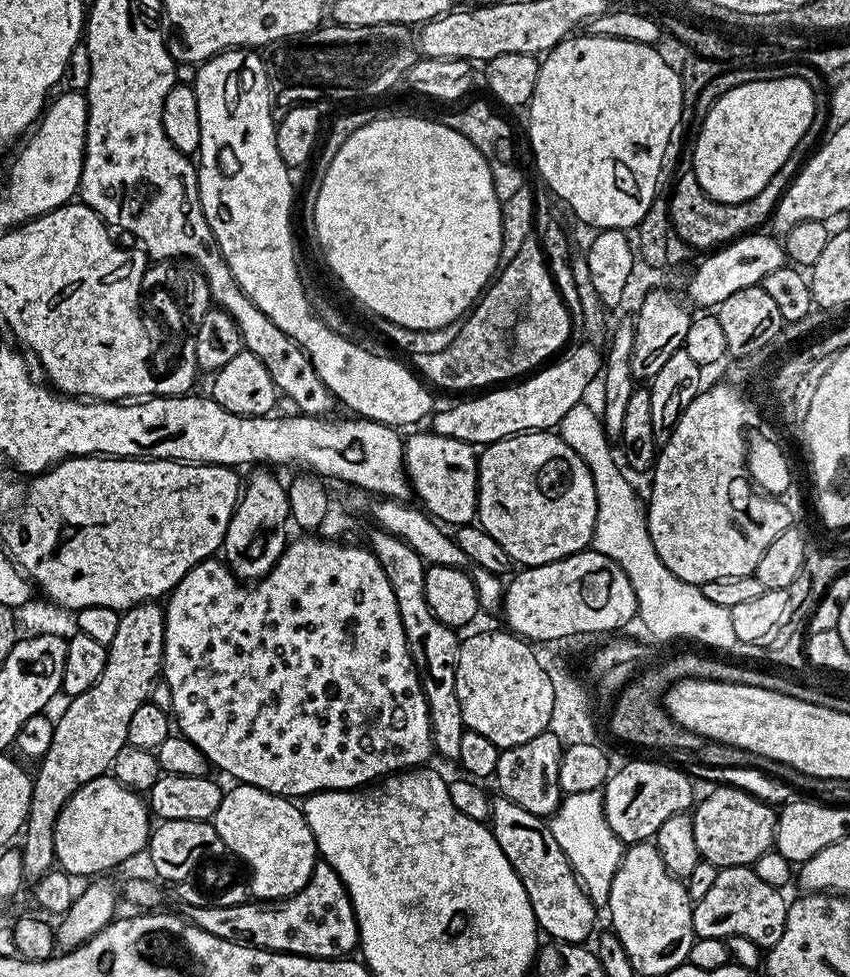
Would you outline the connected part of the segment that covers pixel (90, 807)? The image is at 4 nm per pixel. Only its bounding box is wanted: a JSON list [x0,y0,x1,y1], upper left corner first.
[54,774,150,878]

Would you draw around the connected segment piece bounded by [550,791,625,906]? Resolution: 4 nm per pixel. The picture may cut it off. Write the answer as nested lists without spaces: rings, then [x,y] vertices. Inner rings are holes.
[[[599,791],[565,795],[560,801],[560,809],[550,817],[550,827],[554,842],[562,846],[562,854],[566,854],[592,903],[597,906],[607,905],[610,882],[614,882],[614,874],[624,857],[625,845],[620,843],[620,839],[606,822],[603,793]]]

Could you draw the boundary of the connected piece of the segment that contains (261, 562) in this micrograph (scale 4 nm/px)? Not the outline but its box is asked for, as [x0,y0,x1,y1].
[222,470,290,582]

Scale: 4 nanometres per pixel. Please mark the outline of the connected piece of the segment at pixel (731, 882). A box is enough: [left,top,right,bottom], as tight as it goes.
[692,866,789,950]

